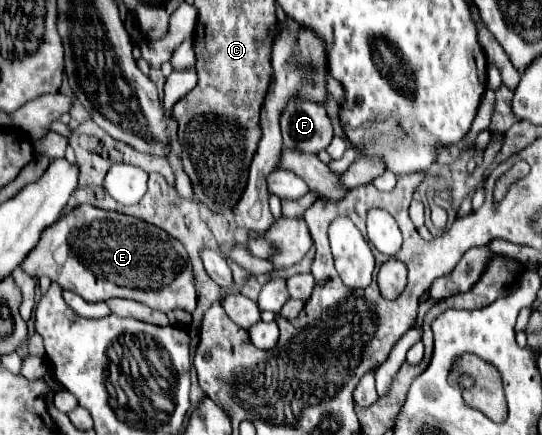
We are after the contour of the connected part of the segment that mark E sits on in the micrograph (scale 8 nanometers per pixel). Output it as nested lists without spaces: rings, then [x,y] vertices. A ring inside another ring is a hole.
[[[79,205],[63,219],[55,221],[51,227],[45,227],[37,247],[29,251],[21,263],[21,269],[35,279],[49,277],[63,289],[79,293],[85,301],[125,297],[163,313],[177,307],[193,311],[197,305],[189,255],[177,239],[169,237],[165,231],[153,227],[151,223],[93,205]],[[63,243],[67,245],[67,253],[63,261],[59,259],[57,263],[55,255]]]

